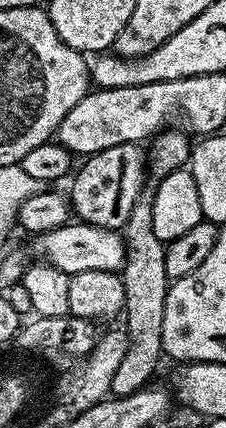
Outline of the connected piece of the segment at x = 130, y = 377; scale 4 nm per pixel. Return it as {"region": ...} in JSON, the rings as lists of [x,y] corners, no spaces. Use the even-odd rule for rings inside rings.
{"region":[[[141,201],[131,211],[130,219],[122,230],[125,239],[125,261],[122,270],[124,278],[124,311],[122,325],[129,335],[129,347],[118,371],[114,374],[111,396],[125,397],[145,388],[160,365],[164,353],[162,347],[162,315],[166,312],[166,295],[169,280],[166,275],[165,242],[154,235],[153,209],[151,204]]]}

